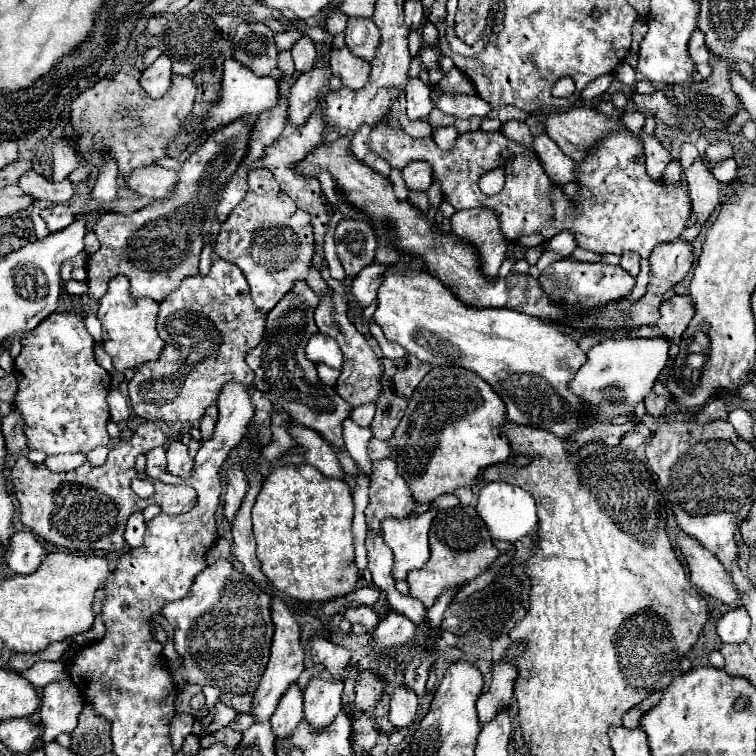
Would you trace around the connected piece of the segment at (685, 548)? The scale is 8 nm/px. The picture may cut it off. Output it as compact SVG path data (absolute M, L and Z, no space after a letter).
M685 532L677 534L677 544L687 560L691 582L697 588L721 600L723 604L729 604L731 608L743 608L741 592L735 588L723 564L715 560L711 552L705 552L705 548L701 548L691 536L685 536Z

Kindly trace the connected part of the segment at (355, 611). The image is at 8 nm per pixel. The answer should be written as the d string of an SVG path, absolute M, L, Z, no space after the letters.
M351 606L349 610L345 610L343 620L351 622L351 634L359 636L359 634L373 632L379 618L377 618L375 610L369 606Z

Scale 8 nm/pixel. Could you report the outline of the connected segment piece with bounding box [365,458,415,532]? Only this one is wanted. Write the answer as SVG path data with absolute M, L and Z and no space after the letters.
M393 458L373 462L373 478L369 486L369 506L365 510L367 524L379 530L379 524L387 516L407 516L415 508L409 496L409 486L397 472Z

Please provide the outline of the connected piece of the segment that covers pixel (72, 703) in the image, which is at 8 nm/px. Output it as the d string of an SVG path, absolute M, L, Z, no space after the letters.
M65 678L65 680L57 680L57 682L51 682L43 688L43 702L41 702L41 722L45 726L43 730L43 742L53 742L61 732L73 732L75 726L77 726L77 716L81 712L85 704L85 698L83 698L83 692L73 684L71 678Z

